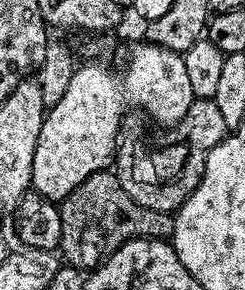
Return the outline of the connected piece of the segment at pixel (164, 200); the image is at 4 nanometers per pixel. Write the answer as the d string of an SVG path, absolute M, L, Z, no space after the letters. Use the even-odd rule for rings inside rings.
M194 99L185 120L175 129L181 141L165 145L154 153L152 128L154 126L144 112L126 112L117 143L115 172L123 191L127 191L135 203L151 211L173 213L180 209L181 204L195 191L195 187L199 187L207 155L227 136L227 130L219 107L211 99Z

